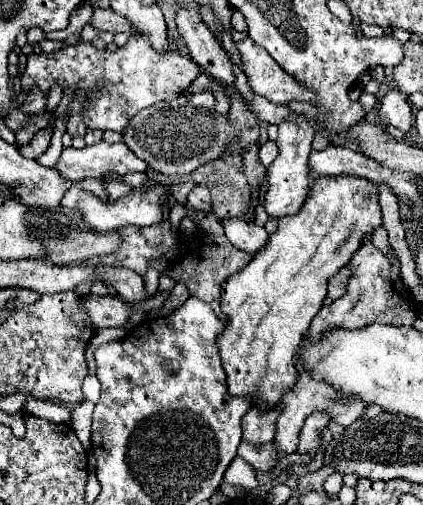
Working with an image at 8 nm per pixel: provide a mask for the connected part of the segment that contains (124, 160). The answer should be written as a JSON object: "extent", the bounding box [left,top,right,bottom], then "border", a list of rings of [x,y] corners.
{"extent":[57,143,147,179],"border":[[[95,143],[95,145],[87,145],[83,149],[63,149],[61,159],[57,163],[59,173],[65,179],[87,179],[87,177],[105,177],[107,173],[115,173],[119,177],[127,175],[127,173],[145,173],[147,165],[125,145],[125,143]]]}

